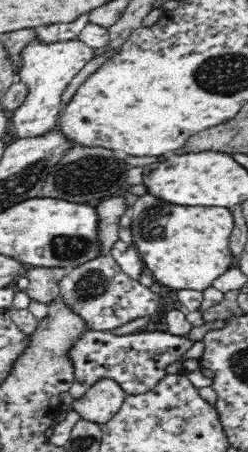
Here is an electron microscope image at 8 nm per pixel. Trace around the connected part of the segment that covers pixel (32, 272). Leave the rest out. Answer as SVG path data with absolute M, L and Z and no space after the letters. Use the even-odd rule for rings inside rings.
M26 267L22 275L27 277L29 284L25 291L31 299L35 301L41 301L41 303L49 303L51 299L56 299L60 297L60 287L59 282L65 275L67 275L67 267Z

